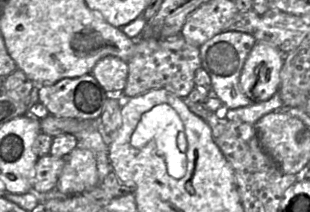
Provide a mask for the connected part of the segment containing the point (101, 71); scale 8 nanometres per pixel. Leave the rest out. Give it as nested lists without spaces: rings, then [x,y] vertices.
[[[105,56],[95,64],[92,75],[105,92],[122,91],[127,84],[128,62],[115,56]]]

